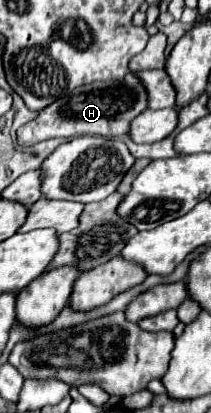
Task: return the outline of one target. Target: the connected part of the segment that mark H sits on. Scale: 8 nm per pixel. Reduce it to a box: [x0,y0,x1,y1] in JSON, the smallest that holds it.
[17,72,147,146]

